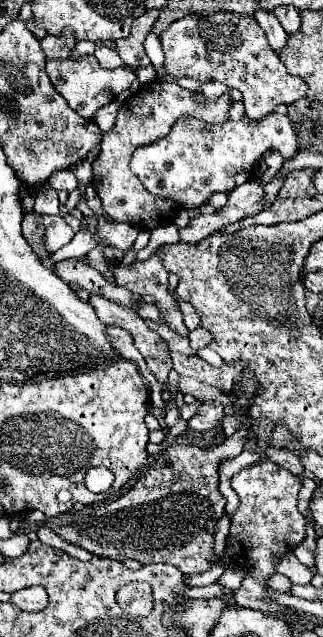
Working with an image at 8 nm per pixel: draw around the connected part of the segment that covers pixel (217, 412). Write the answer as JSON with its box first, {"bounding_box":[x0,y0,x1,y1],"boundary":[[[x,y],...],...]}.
{"bounding_box":[188,401,224,431],"boundary":[[[202,401],[196,415],[188,421],[188,427],[194,431],[210,431],[224,417],[224,407],[218,401]]]}

